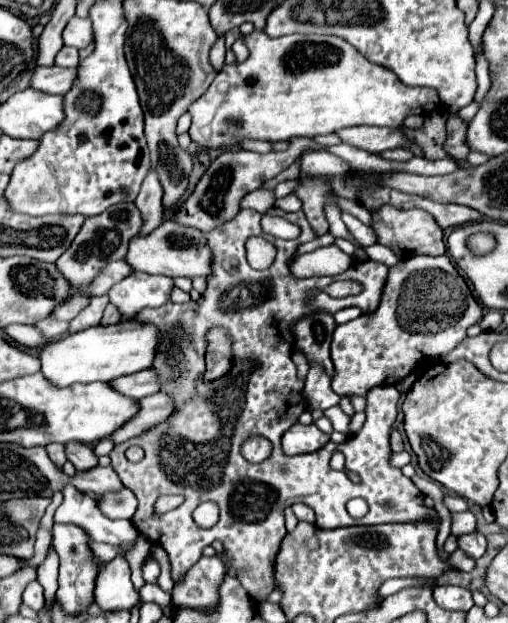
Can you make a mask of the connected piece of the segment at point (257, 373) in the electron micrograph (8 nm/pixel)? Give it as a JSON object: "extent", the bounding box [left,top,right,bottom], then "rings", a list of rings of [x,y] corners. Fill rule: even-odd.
{"extent":[109,207,429,601],"rings":[[[271,207],[267,213],[299,225],[301,235],[293,241],[265,235],[259,225],[261,215],[251,209],[243,209],[231,221],[205,233],[207,247],[211,249],[211,275],[207,275],[207,289],[201,295],[201,303],[145,307],[133,317],[137,323],[155,325],[159,331],[161,363],[153,363],[151,369],[157,375],[161,391],[173,399],[175,413],[167,421],[117,445],[109,453],[113,471],[139,499],[139,507],[131,523],[139,535],[167,551],[173,567],[173,581],[179,581],[183,573],[199,561],[203,547],[219,539],[227,553],[227,565],[237,571],[237,579],[255,601],[267,601],[269,593],[275,589],[275,559],[285,537],[283,509],[293,503],[309,505],[317,515],[319,529],[407,523],[429,517],[425,495],[409,477],[387,463],[391,453],[389,433],[397,417],[399,401],[399,391],[393,385],[375,387],[367,393],[365,425],[345,443],[327,443],[327,447],[315,453],[291,459],[283,455],[279,443],[283,429],[295,425],[301,413],[309,407],[307,395],[303,395],[305,379],[297,377],[297,369],[291,361],[291,327],[297,321],[321,311],[331,315],[345,307],[359,307],[365,315],[373,313],[381,299],[387,265],[375,261],[353,261],[353,265],[337,277],[307,277],[309,283],[307,279],[295,279],[289,269],[295,259],[295,251],[301,243],[313,241],[317,235],[303,213],[285,213],[279,207]],[[253,235],[265,237],[277,247],[277,257],[265,271],[251,269],[245,259],[245,241]],[[337,279],[359,281],[363,285],[363,293],[345,299],[331,299],[325,293],[325,287]],[[309,289],[317,289],[319,293],[311,305],[305,305],[303,299]],[[215,327],[225,329],[231,337],[231,369],[215,381],[205,381],[203,357],[207,351],[207,333]],[[249,435],[263,435],[273,443],[271,457],[259,465],[251,465],[239,455],[239,443]],[[129,445],[139,445],[145,451],[145,457],[139,463],[127,461],[125,449]],[[335,449],[345,455],[343,471],[329,467],[329,459]],[[289,461],[291,477],[283,477],[283,467],[289,465]],[[345,471],[355,471],[361,483],[353,485]],[[163,493],[183,495],[185,501],[177,509],[157,517],[151,511],[155,499]],[[353,497],[363,497],[369,503],[369,515],[363,519],[351,519],[345,511],[345,503]],[[203,501],[215,501],[221,509],[221,517],[211,529],[197,527],[191,517],[193,509]]]}

